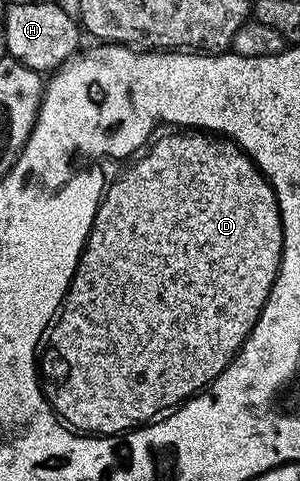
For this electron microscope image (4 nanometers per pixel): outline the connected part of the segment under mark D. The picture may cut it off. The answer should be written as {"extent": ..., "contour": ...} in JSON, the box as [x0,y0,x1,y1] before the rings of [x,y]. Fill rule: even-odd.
{"extent":[38,130,284,436],"contour":[[[196,130],[174,134],[176,135],[164,136],[161,140],[153,139],[152,149],[150,144],[147,151],[139,157],[141,160],[133,168],[126,169],[109,186],[100,209],[95,209],[92,228],[88,232],[88,241],[84,244],[76,272],[72,275],[72,284],[64,296],[58,319],[51,325],[56,336],[46,336],[46,343],[51,346],[52,352],[42,352],[38,360],[38,375],[42,381],[44,399],[69,428],[81,434],[114,436],[131,432],[134,428],[152,422],[152,412],[156,412],[156,408],[164,408],[164,404],[172,404],[172,400],[183,404],[205,391],[218,378],[218,374],[226,370],[226,366],[247,340],[252,327],[258,322],[264,303],[268,301],[276,275],[280,272],[280,259],[284,257],[284,223],[280,220],[276,190],[268,177],[256,167],[256,163],[243,148],[227,138]]]}

